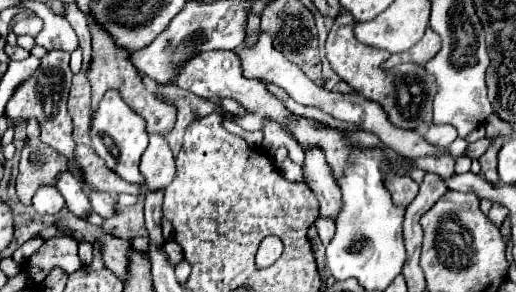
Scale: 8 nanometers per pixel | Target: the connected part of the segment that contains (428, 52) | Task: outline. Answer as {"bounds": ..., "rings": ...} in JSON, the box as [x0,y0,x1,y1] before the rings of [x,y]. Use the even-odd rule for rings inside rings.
{"bounds":[382,28,440,70],"rings":[[[428,28],[426,34],[424,34],[424,38],[422,38],[418,44],[414,44],[414,46],[412,46],[408,52],[404,52],[404,54],[392,54],[392,56],[382,64],[382,68],[384,68],[384,70],[390,70],[390,68],[394,68],[394,66],[398,66],[398,64],[402,64],[402,62],[426,64],[428,60],[432,60],[432,58],[436,56],[438,50],[440,50],[440,36]]]}

